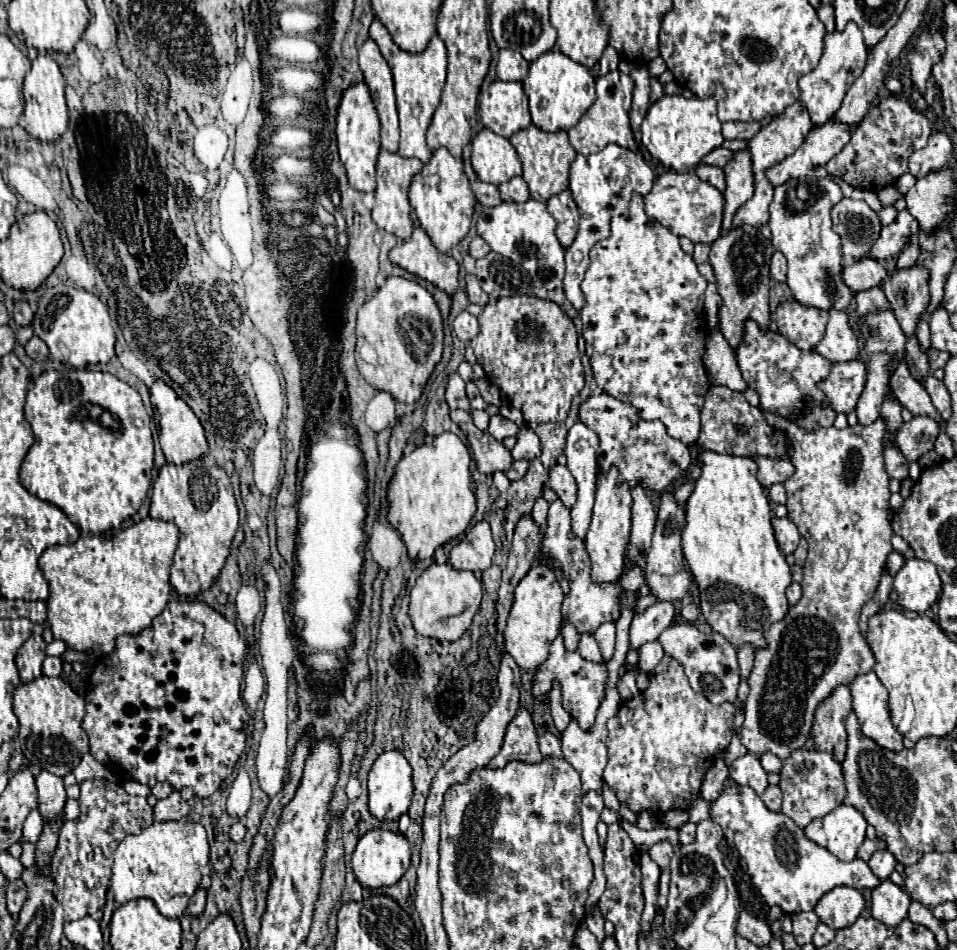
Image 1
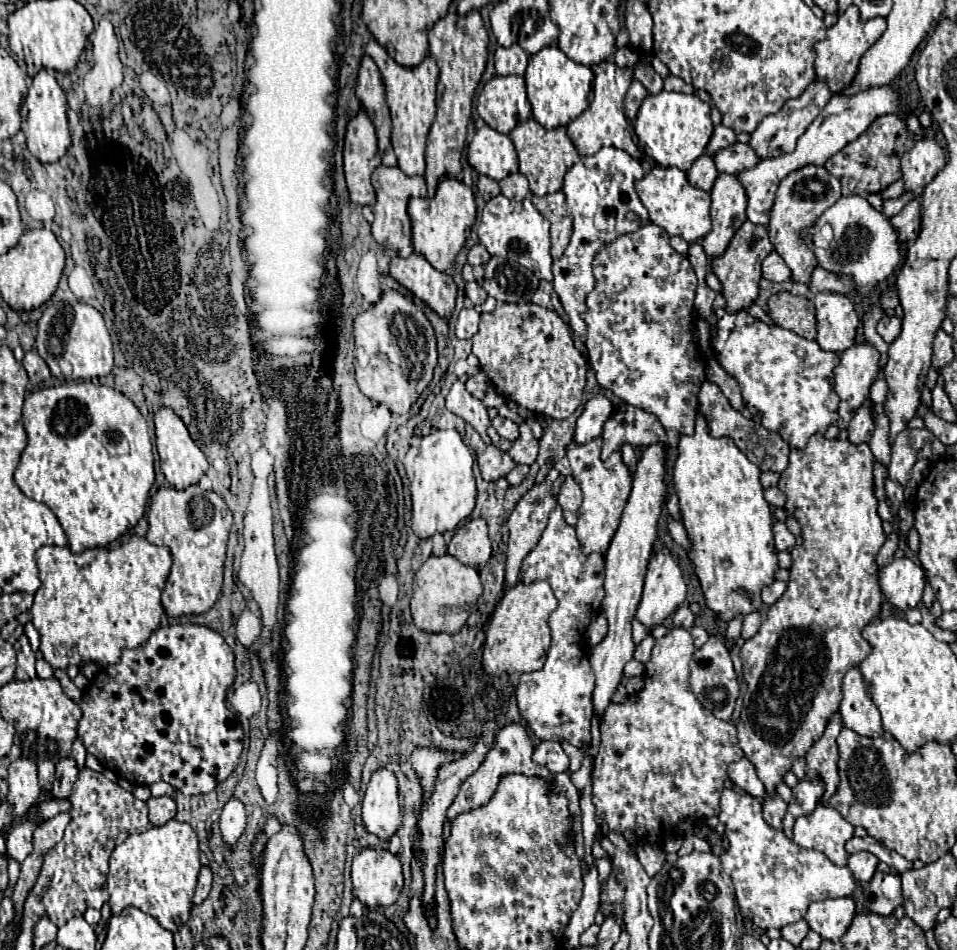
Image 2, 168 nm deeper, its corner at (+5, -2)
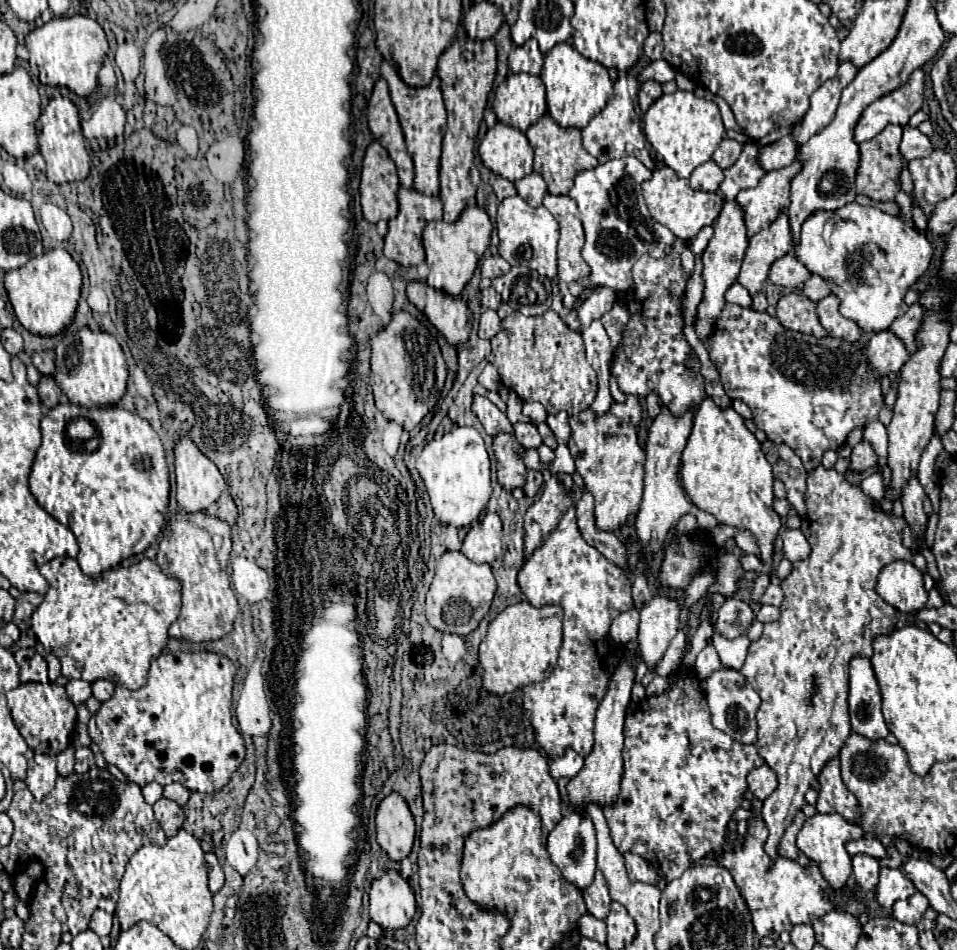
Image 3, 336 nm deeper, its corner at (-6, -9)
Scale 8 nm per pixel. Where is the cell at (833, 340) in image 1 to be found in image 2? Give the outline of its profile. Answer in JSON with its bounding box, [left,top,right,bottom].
[815,293,859,353]

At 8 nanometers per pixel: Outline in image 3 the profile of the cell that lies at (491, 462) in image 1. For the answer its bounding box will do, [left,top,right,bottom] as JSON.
[494,434,526,492]

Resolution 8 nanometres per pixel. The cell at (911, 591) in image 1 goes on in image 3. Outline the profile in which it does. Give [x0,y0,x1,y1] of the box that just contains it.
[876,560,926,612]

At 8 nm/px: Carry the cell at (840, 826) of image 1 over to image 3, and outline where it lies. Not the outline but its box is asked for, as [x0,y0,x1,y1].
[796,814,864,888]

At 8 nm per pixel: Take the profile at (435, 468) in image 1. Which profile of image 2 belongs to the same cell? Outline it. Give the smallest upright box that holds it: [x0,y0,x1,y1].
[403,429,477,539]

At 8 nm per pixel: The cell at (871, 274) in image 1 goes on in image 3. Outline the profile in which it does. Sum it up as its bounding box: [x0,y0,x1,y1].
[802,274,830,302]

